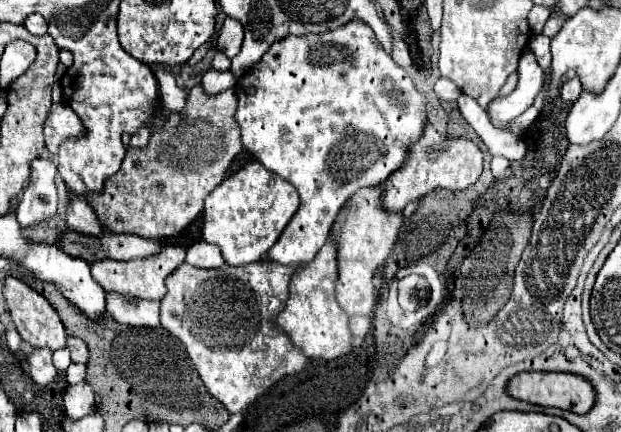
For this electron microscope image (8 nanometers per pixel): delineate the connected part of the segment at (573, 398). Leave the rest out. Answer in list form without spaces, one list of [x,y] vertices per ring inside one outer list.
[[[523,372],[509,380],[507,394],[513,394],[517,400],[525,400],[539,406],[551,406],[561,410],[571,410],[575,414],[587,414],[595,404],[595,390],[593,386],[577,374],[563,374],[563,372]]]

